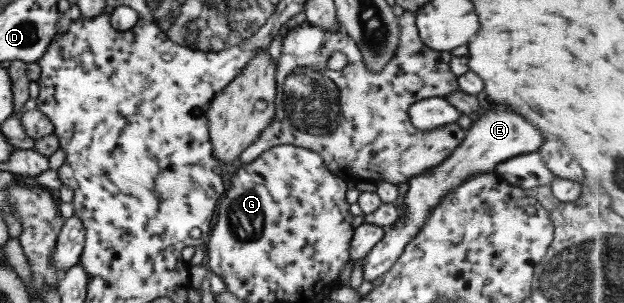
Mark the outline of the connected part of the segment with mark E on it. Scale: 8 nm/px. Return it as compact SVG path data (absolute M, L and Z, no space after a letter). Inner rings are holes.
M486 103L482 115L475 122L471 122L470 127L464 131L463 139L453 152L449 153L437 166L429 167L420 175L408 178L407 191L403 194L402 203L405 204L405 211L397 217L397 221L385 229L381 241L360 259L363 281L371 283L391 269L397 258L400 258L406 244L421 230L431 208L437 206L449 190L460 186L473 174L494 172L495 166L506 163L513 156L539 150L545 139L539 134L539 130L533 128L529 122L525 122L521 116L517 116L513 110L505 110L505 108L501 110L499 106Z

